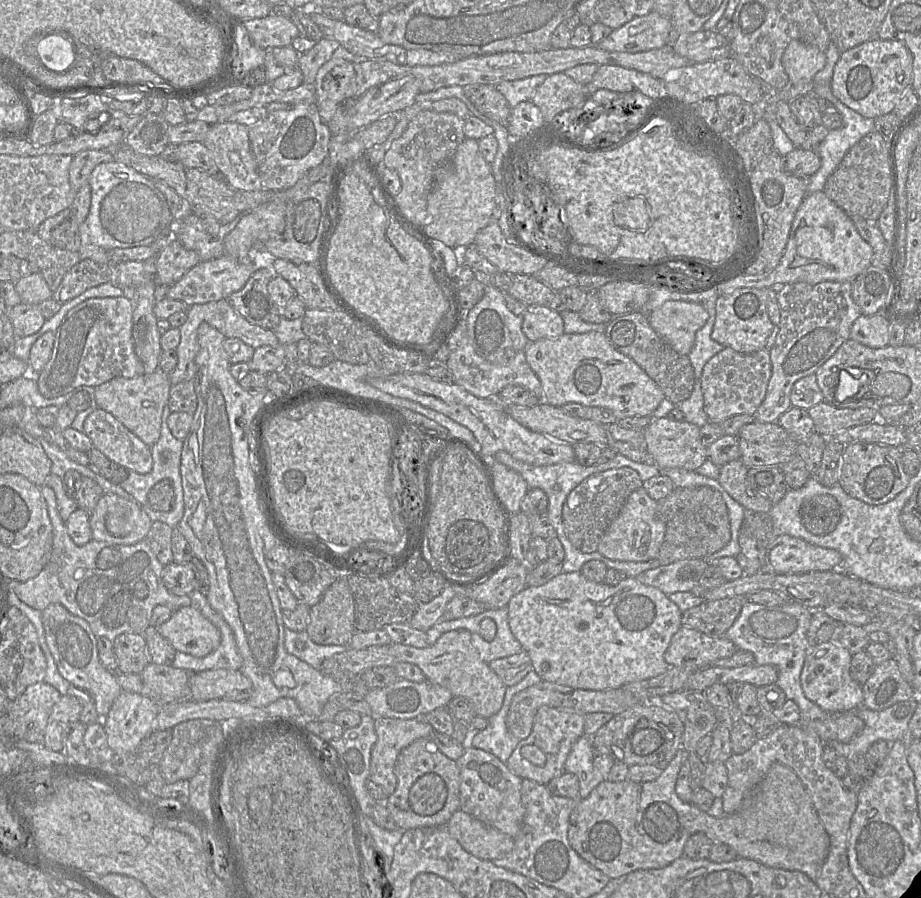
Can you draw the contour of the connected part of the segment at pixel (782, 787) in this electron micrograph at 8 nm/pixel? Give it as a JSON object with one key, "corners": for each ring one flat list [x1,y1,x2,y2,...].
{"corners":[[680,748,667,768,653,781,603,780,587,798,578,799,570,815,568,828,568,840,571,847,590,865,599,869,610,879,614,879,636,870,666,867,683,856,684,845,691,835,703,832,714,843,723,843,732,847,740,858,754,860,772,868,799,871,816,881,828,855,829,836,807,789,792,769,781,763,774,763,762,781,744,800,744,805,739,811,715,818,692,803,684,803,675,792,680,768,686,762,688,754,684,748]]}

